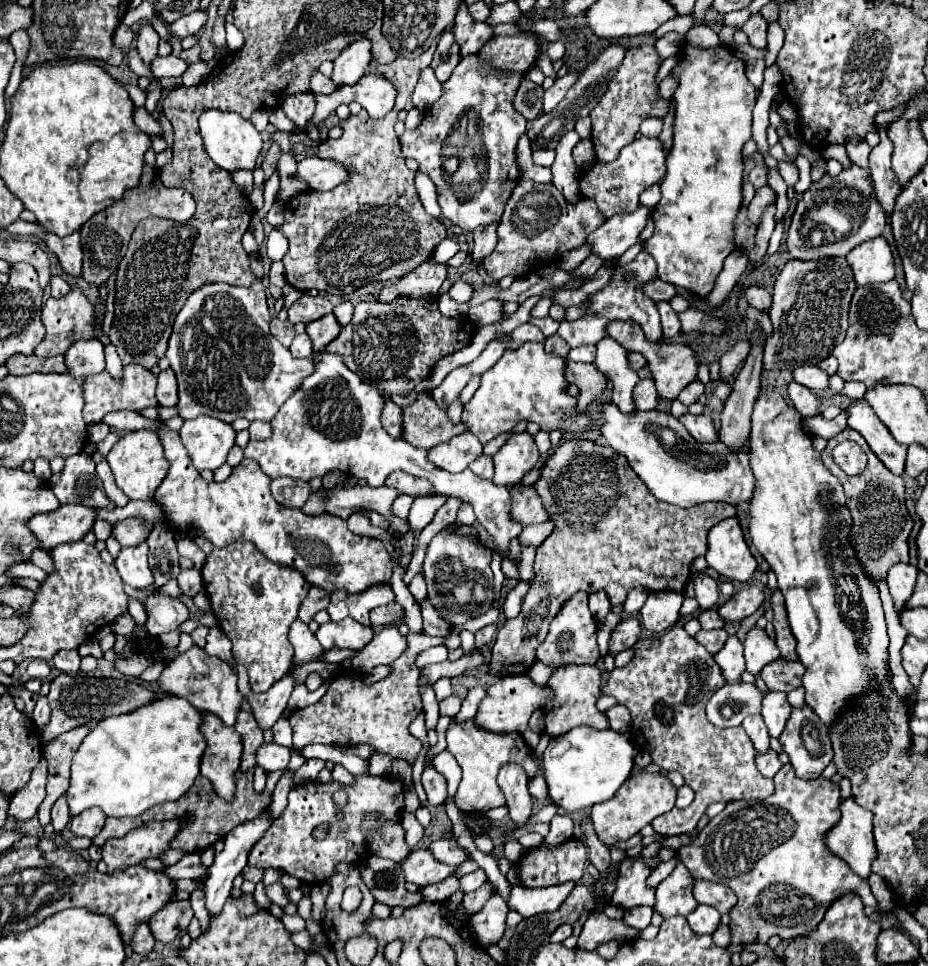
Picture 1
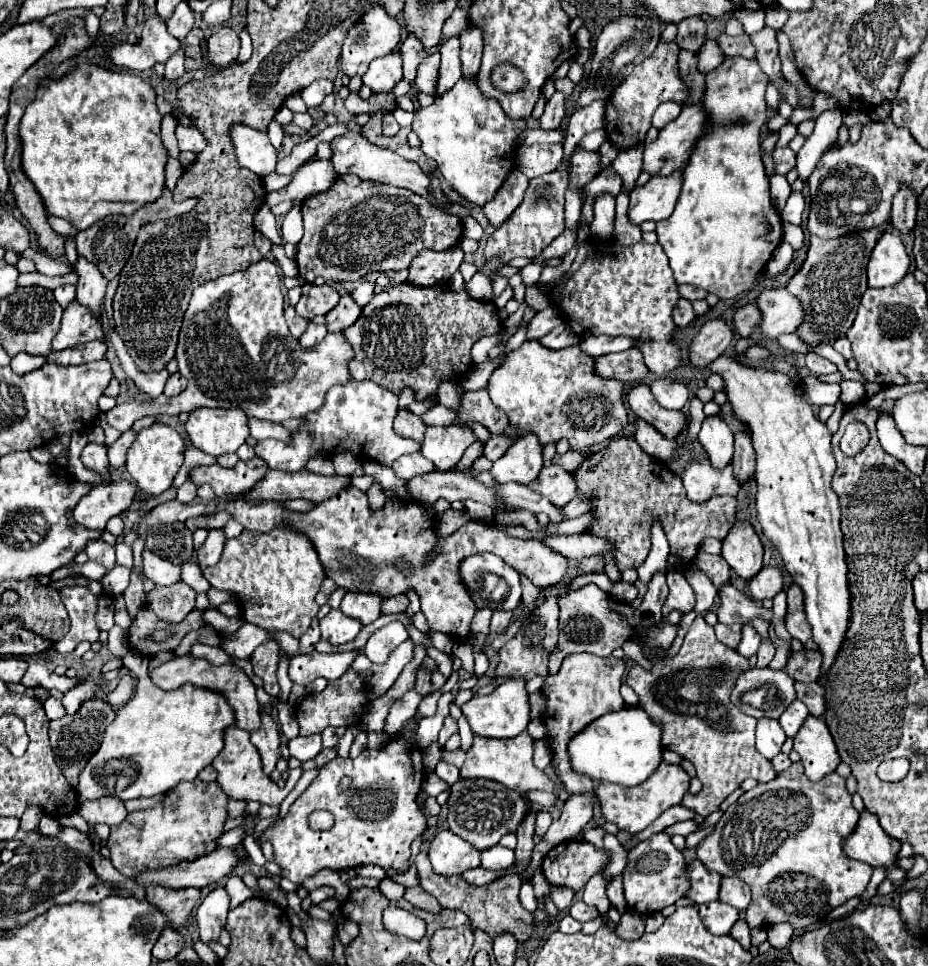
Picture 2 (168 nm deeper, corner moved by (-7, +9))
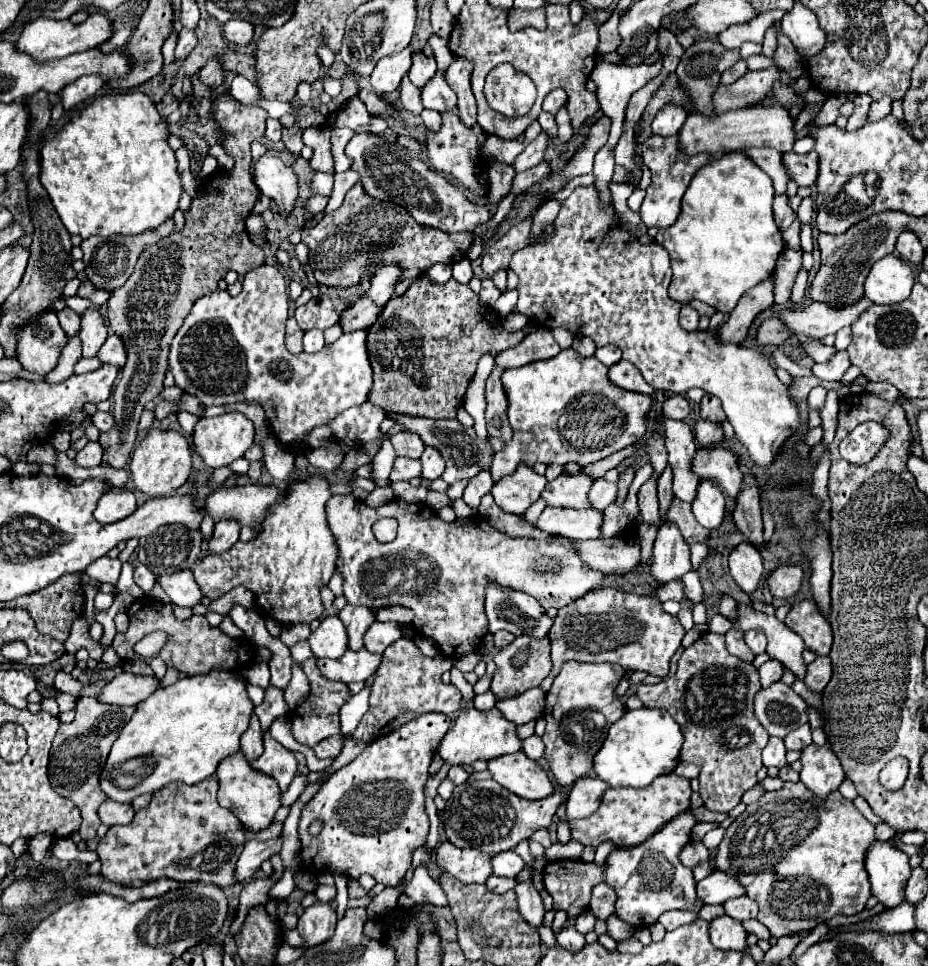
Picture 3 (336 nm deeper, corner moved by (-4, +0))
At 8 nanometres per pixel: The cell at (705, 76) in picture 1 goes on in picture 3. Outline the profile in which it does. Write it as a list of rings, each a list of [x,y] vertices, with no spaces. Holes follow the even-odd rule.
[[[742,150],[726,152],[720,158],[712,158],[706,166],[702,166],[684,198],[682,198],[682,212],[666,230],[658,230],[656,242],[662,244],[672,260],[672,282],[670,282],[670,298],[688,304],[690,300],[700,300],[714,306],[718,312],[730,314],[738,300],[756,284],[770,278],[778,254],[784,250],[780,228],[772,218],[772,198],[774,188],[770,176],[756,166],[756,162],[746,156]]]

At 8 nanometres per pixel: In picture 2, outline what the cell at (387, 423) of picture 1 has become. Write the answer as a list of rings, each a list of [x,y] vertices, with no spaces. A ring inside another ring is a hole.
[[[401,409],[395,417],[395,433],[405,437],[405,439],[413,439],[413,441],[421,441],[425,435],[427,425],[413,413],[409,413],[407,409]]]

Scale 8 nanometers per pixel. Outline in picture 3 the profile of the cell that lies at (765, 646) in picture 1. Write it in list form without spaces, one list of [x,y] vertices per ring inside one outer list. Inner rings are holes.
[[[768,660],[768,662],[764,662],[758,668],[758,672],[760,672],[760,684],[766,688],[766,686],[770,686],[770,684],[774,684],[774,682],[780,680],[780,676],[782,676],[782,664],[778,660]]]

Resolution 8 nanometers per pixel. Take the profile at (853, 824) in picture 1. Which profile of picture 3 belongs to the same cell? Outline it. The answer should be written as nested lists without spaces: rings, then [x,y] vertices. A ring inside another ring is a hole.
[[[874,840],[866,852],[866,872],[870,876],[872,894],[886,906],[894,908],[904,902],[906,880],[910,878],[908,856],[894,846],[892,840]]]

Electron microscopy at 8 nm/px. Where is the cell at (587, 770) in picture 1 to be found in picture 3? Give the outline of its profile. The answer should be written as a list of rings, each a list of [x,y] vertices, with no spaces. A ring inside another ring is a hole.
[[[628,710],[618,722],[608,728],[608,736],[594,754],[594,774],[612,788],[646,788],[654,778],[668,774],[678,764],[682,732],[672,716],[664,710]]]

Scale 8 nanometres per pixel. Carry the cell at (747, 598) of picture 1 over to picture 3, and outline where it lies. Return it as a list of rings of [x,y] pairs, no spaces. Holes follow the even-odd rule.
[[[778,566],[768,576],[766,582],[768,582],[768,588],[770,588],[770,592],[772,592],[774,598],[778,598],[778,600],[790,598],[800,588],[802,568],[798,568],[798,566]]]

